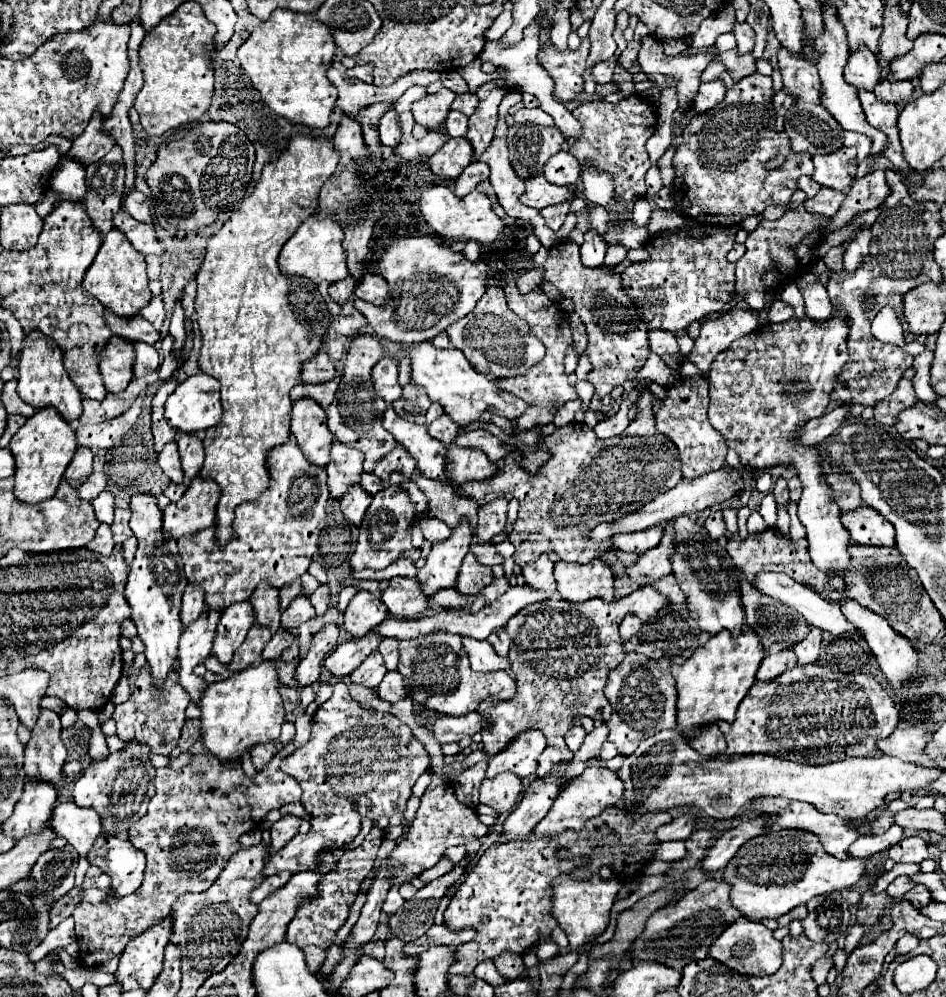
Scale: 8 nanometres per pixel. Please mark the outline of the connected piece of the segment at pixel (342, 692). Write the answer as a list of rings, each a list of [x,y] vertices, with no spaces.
[[[343,681],[335,683],[331,699],[319,705],[317,713],[313,715],[309,741],[285,759],[281,759],[281,771],[291,775],[303,789],[301,805],[313,817],[311,829],[307,835],[295,835],[295,839],[289,841],[281,851],[275,851],[275,857],[269,857],[263,873],[275,875],[279,871],[297,873],[313,869],[317,865],[317,853],[323,849],[337,849],[353,841],[365,817],[371,821],[377,821],[379,817],[403,817],[407,801],[411,797],[411,787],[415,785],[419,775],[429,769],[429,765],[429,753],[413,737],[411,729],[401,719],[391,713],[363,709],[357,701],[353,701]]]

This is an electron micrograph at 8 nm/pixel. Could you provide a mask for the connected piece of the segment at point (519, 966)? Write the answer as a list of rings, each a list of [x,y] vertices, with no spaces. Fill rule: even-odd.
[[[501,953],[493,959],[495,967],[497,967],[497,973],[501,977],[505,977],[507,981],[511,979],[517,979],[519,975],[525,973],[525,963],[523,963],[523,955],[517,955],[517,953]]]

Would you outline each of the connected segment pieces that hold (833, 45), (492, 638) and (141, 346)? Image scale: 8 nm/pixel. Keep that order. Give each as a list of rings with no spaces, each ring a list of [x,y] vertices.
[[[823,5],[823,17],[825,17],[825,31],[815,39],[817,51],[819,51],[819,61],[817,61],[817,69],[819,69],[819,77],[821,77],[821,103],[823,107],[839,121],[839,125],[843,129],[849,131],[857,131],[857,133],[865,133],[867,137],[873,139],[873,153],[881,153],[887,145],[887,137],[885,133],[877,131],[875,127],[871,127],[865,119],[865,113],[861,111],[861,103],[857,99],[857,89],[851,87],[849,83],[845,83],[843,79],[843,69],[845,63],[849,61],[849,47],[847,47],[847,37],[845,37],[845,29],[843,25],[837,21],[837,15],[833,11],[833,7],[825,7]]]
[[[495,629],[487,639],[493,645],[493,649],[497,651],[497,655],[507,655],[509,653],[509,635],[505,633],[505,629]]]
[[[133,343],[135,347],[135,365],[133,365],[133,375],[141,377],[149,371],[155,371],[159,367],[159,355],[153,345],[147,343]]]

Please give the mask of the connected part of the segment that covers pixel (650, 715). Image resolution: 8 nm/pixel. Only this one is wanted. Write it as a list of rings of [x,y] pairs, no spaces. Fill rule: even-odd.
[[[629,651],[625,659],[609,673],[607,685],[605,685],[605,697],[609,699],[613,707],[613,715],[607,721],[609,727],[609,741],[617,745],[617,751],[623,755],[631,755],[637,745],[663,731],[663,729],[673,729],[677,725],[677,687],[675,679],[671,677],[669,665],[671,657],[663,659],[647,659],[643,663],[643,657],[635,651]]]

